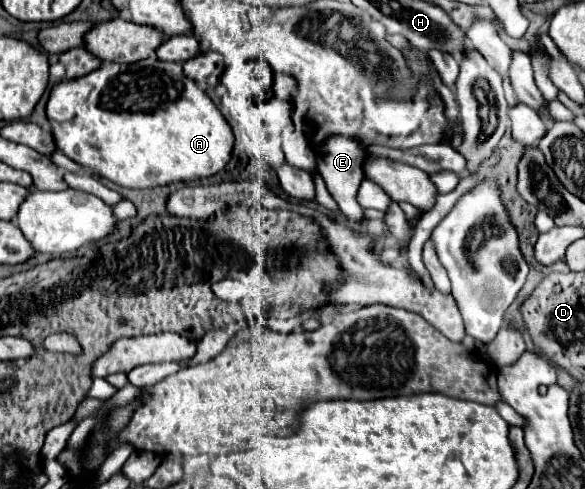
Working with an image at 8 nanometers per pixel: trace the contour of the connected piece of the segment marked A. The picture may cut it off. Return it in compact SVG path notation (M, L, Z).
M147 57L141 59L137 63L131 65L119 65L119 63L101 63L101 67L97 71L93 71L91 75L85 75L81 79L73 79L73 81L61 81L59 85L55 85L51 89L51 97L47 103L47 119L53 127L53 135L55 135L55 143L57 147L75 163L87 167L87 169L95 169L101 173L101 177L121 185L121 187L131 187L131 189L149 189L149 187L161 187L161 185L173 185L173 183L189 183L201 177L211 177L215 173L219 173L231 159L231 151L235 145L235 135L231 125L225 121L223 113L219 111L219 107L211 101L211 97L199 89L199 85L185 77L181 63L165 63L159 61L155 57Z

